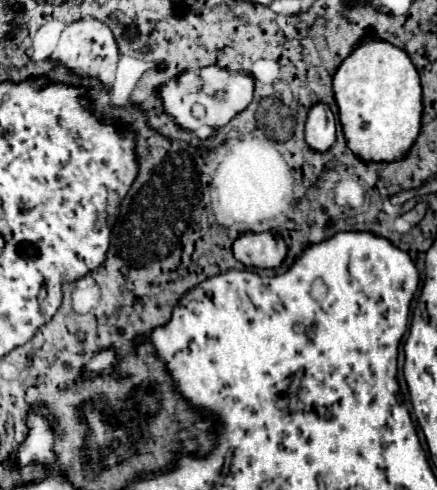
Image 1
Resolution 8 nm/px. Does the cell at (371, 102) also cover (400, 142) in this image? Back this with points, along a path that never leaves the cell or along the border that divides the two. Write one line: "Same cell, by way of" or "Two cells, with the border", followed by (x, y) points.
Same cell, by way of (369, 116), (378, 123)

